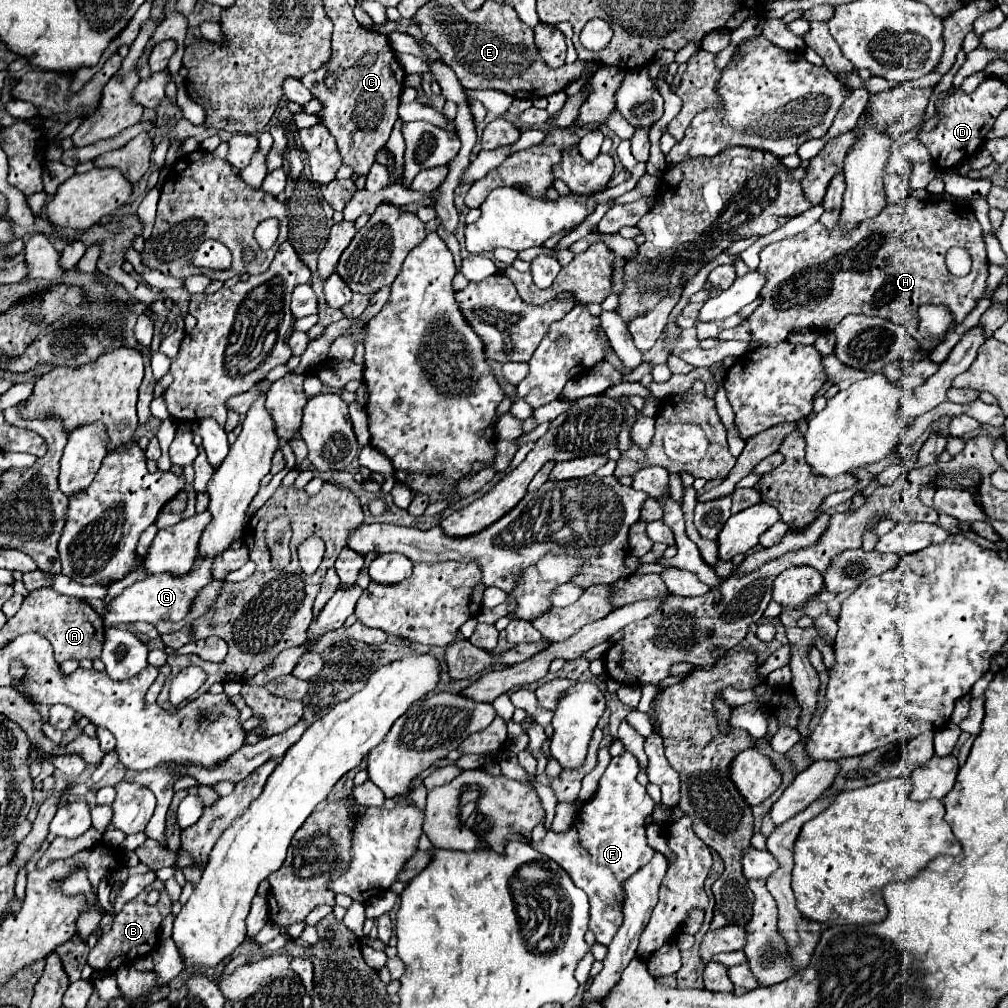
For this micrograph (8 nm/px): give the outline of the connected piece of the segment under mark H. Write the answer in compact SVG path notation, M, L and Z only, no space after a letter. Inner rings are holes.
M905 198L903 204L893 206L887 204L881 214L875 218L863 220L853 230L843 232L839 224L835 228L825 228L821 222L815 222L809 230L773 242L759 252L759 272L765 276L765 286L761 288L761 306L739 326L725 330L719 334L721 340L761 340L767 344L783 342L789 332L811 328L811 330L835 330L837 324L849 314L865 314L865 316L879 316L891 320L903 328L923 346L925 352L933 352L945 338L923 338L919 334L919 306L921 304L941 304L949 310L953 322L951 330L955 330L967 314L977 306L977 302L985 296L987 290L987 276L989 276L989 262L987 252L983 250L983 234L981 224L975 218L969 206L959 206L947 200L915 200ZM951 246L971 246L971 272L963 278L953 276L947 270L945 254Z

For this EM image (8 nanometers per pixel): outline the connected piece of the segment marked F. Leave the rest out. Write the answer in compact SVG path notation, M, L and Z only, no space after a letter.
M623 752L621 756L611 758L607 770L603 772L603 776L599 780L599 792L583 804L582 809L584 810L579 812L579 818L573 824L573 828L565 834L547 832L541 842L531 842L537 852L555 860L571 876L575 886L579 886L581 890L587 892L589 904L591 904L589 930L595 934L595 940L599 944L605 944L605 946L611 944L611 940L613 940L613 936L619 930L621 920L623 920L623 914L621 914L621 902L623 902L621 880L631 876L641 866L645 866L653 858L653 852L655 852L653 848L649 848L647 838L645 838L645 818L653 812L655 802L645 792L645 786L641 786L637 782L637 772L639 772L639 764L637 764L637 758L631 752Z

